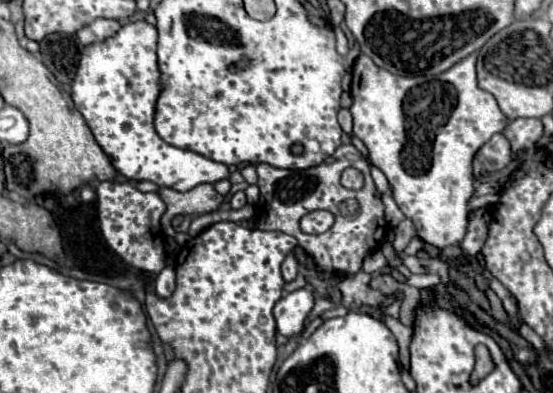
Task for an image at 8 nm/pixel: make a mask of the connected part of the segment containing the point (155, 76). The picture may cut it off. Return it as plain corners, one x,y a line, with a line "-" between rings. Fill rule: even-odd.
146,21
122,25
120,31
100,43
88,45
72,81
72,101
90,127
96,143
112,167
128,181
152,181
158,187
190,191
200,183
228,179
226,165
206,159
194,151
164,143
154,131
154,107
160,95
160,73
156,61
158,31

